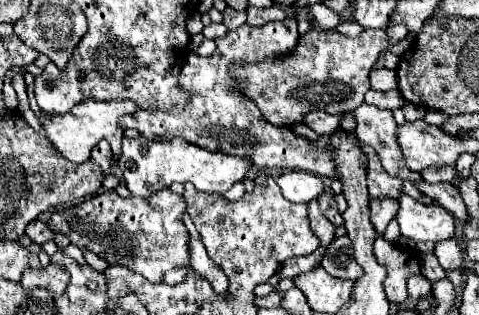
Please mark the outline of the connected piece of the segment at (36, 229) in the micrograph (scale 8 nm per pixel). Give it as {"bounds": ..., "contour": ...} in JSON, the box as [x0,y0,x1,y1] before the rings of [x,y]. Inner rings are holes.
{"bounds":[25,221,53,245],"contour":[[[33,221],[33,223],[29,223],[29,227],[25,229],[25,235],[27,235],[33,243],[37,243],[37,245],[41,245],[43,241],[53,239],[53,233],[49,231],[49,227],[47,227],[43,221]]]}

